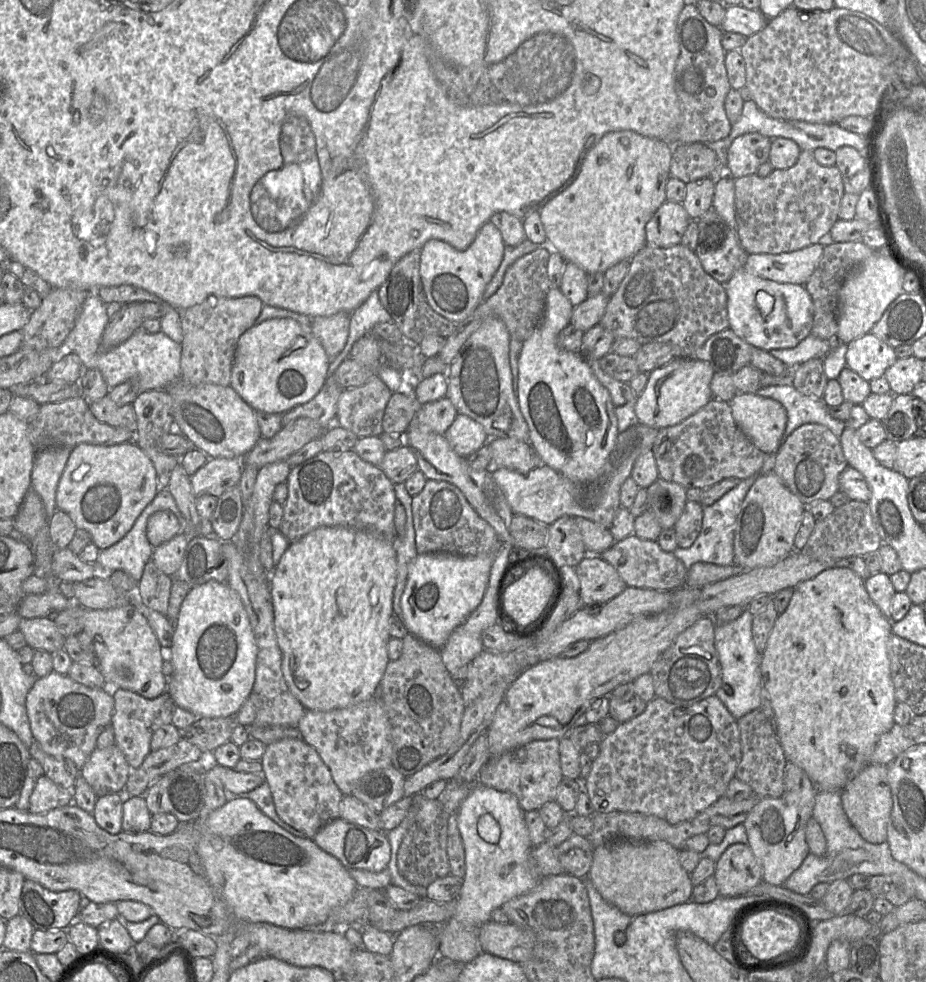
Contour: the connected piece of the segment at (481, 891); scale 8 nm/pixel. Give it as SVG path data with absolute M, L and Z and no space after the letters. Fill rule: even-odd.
M477 784L470 794L461 802L457 810L457 823L464 845L466 872L459 896L456 899L456 910L451 918L439 927L439 957L468 963L480 955L483 950L478 939L478 929L491 921L493 910L514 897L533 889L540 879L532 873L531 850L533 847L524 818L525 811L519 806L515 795ZM485 815L494 817L500 827L500 837L496 843L486 842L479 834L478 821Z

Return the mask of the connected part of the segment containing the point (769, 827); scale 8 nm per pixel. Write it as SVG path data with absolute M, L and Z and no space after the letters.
M787 761L784 768L785 791L778 798L760 798L743 822L748 846L762 867L762 880L781 886L800 867L809 854L805 828L812 817L817 788L797 765Z

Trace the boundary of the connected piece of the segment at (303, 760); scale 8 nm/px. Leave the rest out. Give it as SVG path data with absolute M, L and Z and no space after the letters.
M284 738L267 745L260 762L276 812L285 823L313 839L325 824L339 818L343 794L320 755L303 739Z

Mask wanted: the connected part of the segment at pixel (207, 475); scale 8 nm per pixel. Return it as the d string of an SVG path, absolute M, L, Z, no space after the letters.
M209 458L203 466L190 476L193 493L195 496L211 494L218 498L229 487L238 486L243 468L242 458Z

